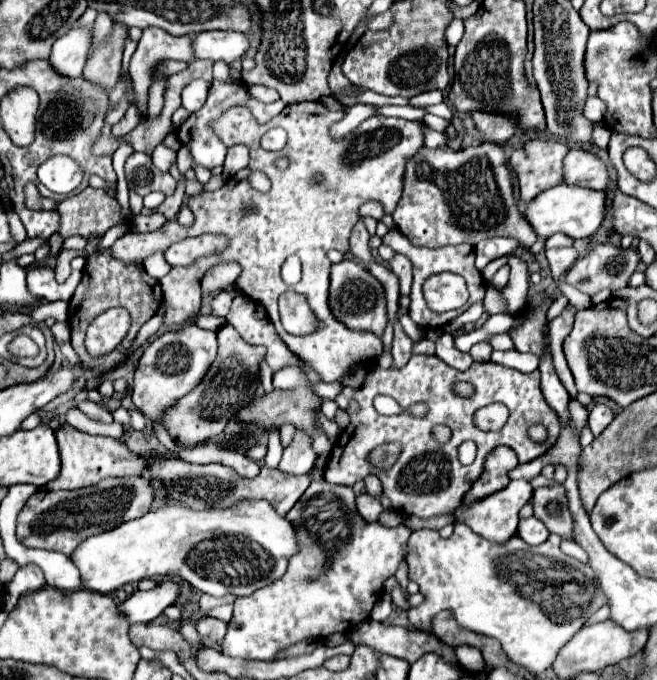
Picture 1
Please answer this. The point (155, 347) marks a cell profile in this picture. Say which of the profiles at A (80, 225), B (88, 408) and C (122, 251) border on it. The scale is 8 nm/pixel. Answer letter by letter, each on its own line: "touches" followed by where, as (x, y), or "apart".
A: apart
B: apart
C: touches (178, 328)

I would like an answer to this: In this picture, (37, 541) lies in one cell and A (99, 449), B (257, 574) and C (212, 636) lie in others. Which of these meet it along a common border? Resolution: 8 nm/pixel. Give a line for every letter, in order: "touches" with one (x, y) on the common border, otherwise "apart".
A: touches (93, 484)
B: touches (110, 528)
C: apart

